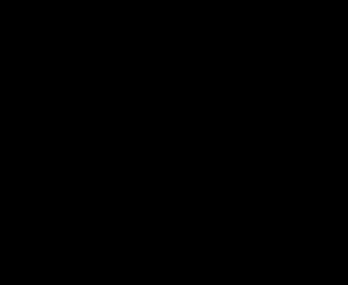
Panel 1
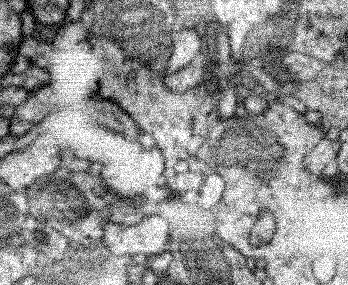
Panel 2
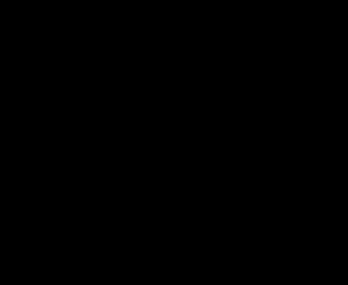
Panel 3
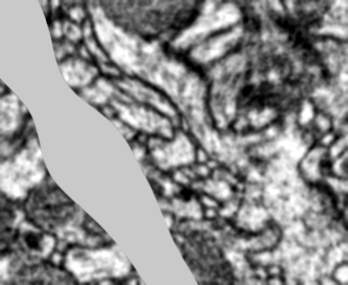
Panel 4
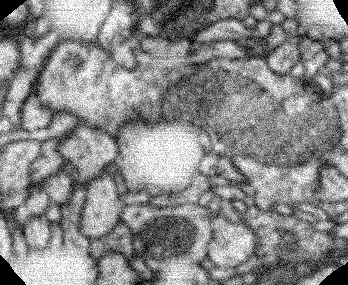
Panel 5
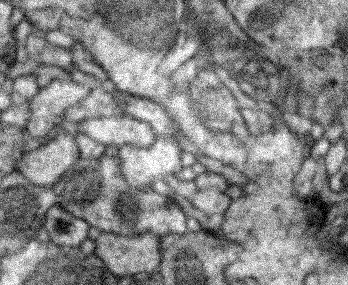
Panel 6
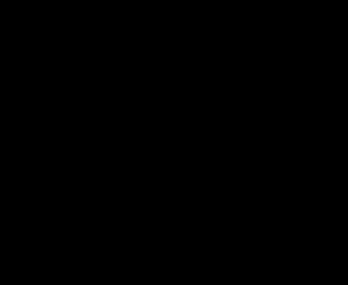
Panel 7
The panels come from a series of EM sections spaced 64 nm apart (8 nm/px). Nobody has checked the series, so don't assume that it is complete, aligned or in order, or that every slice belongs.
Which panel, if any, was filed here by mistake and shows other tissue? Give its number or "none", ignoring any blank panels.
none

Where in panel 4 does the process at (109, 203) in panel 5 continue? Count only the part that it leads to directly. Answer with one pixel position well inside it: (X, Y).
(14, 179)

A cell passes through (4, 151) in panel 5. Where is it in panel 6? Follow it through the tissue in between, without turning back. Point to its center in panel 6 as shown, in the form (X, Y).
(50, 107)

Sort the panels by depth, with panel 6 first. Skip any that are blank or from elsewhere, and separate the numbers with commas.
6, 4, 2, 5

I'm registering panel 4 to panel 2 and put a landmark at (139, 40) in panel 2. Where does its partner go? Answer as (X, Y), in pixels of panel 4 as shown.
(143, 10)

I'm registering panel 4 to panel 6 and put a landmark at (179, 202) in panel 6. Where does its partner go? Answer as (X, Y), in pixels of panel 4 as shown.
(197, 193)

